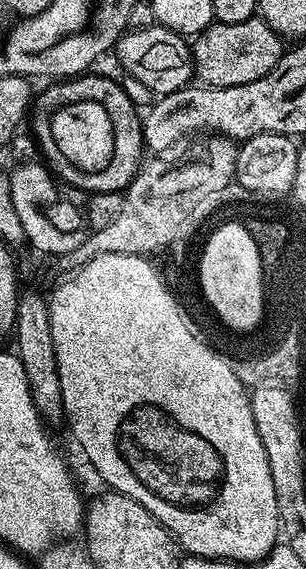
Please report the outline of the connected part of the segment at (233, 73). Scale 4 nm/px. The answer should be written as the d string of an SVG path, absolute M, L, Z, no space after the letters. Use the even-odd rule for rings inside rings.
M260 16L240 20L240 24L215 21L192 42L192 57L197 77L208 86L235 86L248 83L277 68L284 53L283 35Z

